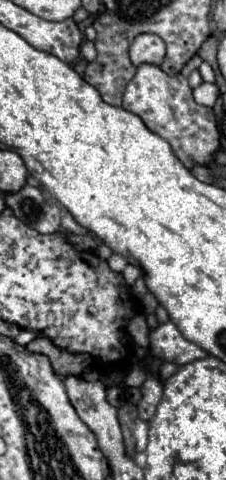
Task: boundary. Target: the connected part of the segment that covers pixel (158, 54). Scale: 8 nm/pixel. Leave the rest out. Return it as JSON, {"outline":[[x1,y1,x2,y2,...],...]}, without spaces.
{"outline":[[139,34,131,42,129,56,135,66,139,66,139,64,159,66,165,58,165,42,157,34]]}

